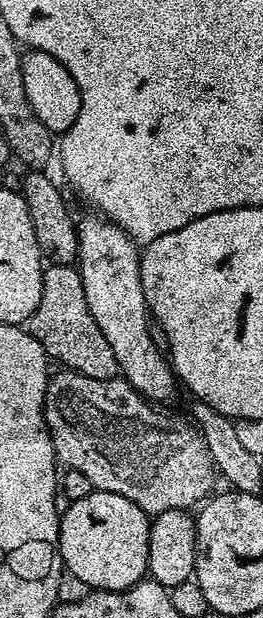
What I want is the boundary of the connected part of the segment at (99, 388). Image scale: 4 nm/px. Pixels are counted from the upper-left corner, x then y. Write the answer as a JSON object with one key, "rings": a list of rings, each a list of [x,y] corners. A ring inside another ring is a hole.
{"rings":[[[60,370],[57,376],[55,373],[49,379],[44,395],[44,421],[57,461],[64,468],[82,470],[82,474],[90,478],[95,491],[130,498],[130,502],[147,512],[149,517],[166,510],[195,509],[213,491],[212,483],[218,480],[216,466],[212,463],[212,455],[199,427],[193,426],[187,419],[184,421],[180,416],[171,416],[156,408],[159,407],[139,396],[123,378],[99,380],[67,370]]]}

